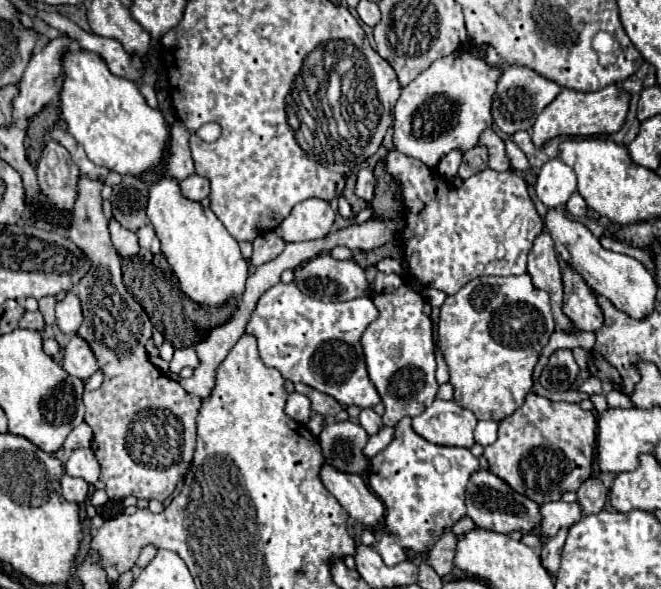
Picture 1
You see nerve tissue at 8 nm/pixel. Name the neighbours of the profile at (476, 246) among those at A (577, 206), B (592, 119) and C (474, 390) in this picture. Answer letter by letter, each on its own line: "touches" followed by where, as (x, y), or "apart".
A: apart
B: apart
C: touches (485, 275)

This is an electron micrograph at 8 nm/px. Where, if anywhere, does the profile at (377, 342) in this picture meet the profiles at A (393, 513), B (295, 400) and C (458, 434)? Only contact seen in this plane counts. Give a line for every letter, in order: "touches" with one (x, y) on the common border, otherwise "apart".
A: touches (403, 417)
B: apart
C: touches (425, 408)

